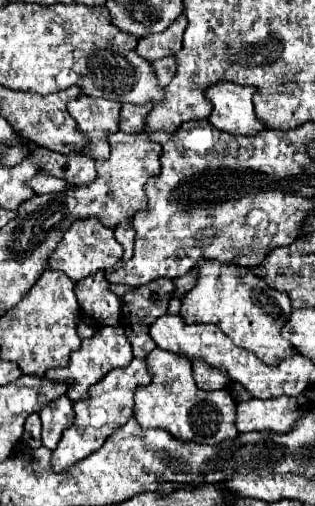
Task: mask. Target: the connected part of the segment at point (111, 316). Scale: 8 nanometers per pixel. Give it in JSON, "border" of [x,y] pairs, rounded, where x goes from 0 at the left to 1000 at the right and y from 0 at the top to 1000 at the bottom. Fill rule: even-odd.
{"border":[[[317,532],[292,547],[241,559],[241,587],[260,611],[317,634],[324,642],[375,642],[381,634],[381,591],[343,575],[343,555],[330,555],[330,540],[343,532]]]}

